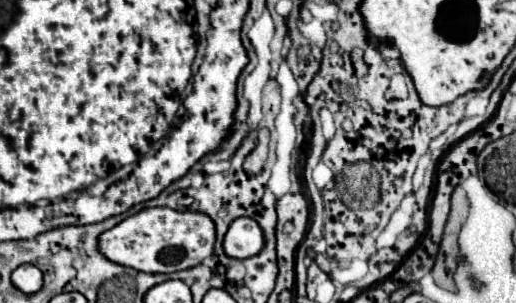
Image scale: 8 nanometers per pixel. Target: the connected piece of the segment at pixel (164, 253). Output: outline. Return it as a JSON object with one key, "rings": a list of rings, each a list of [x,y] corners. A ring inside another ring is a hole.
{"rings":[[[169,207],[143,209],[99,237],[99,251],[119,263],[145,273],[173,273],[191,269],[213,255],[215,223],[199,211],[173,211]]]}

